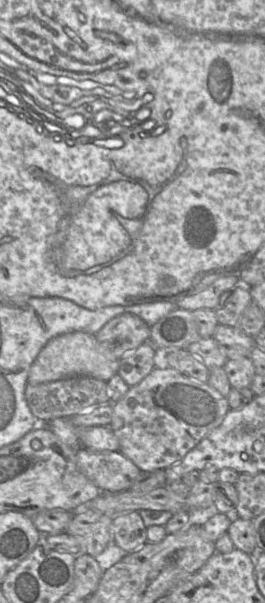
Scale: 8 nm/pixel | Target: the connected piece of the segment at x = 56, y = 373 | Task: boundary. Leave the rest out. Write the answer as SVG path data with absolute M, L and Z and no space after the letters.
M71 332L51 338L39 351L28 373L28 383L37 385L72 376L89 376L105 382L119 370L119 360L108 354L97 342L96 336L85 332Z

